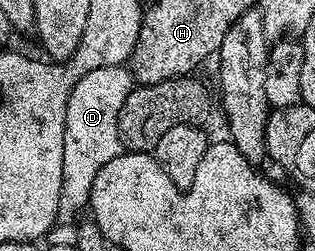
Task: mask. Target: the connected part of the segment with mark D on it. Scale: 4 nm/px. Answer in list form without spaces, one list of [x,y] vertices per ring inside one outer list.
[[[128,66],[104,67],[91,69],[91,73],[80,76],[77,84],[67,91],[67,121],[63,133],[63,185],[59,197],[57,218],[61,221],[76,220],[77,211],[85,211],[89,202],[91,185],[95,185],[95,177],[99,177],[99,169],[107,165],[107,161],[115,161],[115,157],[123,154],[121,138],[119,137],[119,109],[123,109],[123,101],[133,91],[135,80]]]

